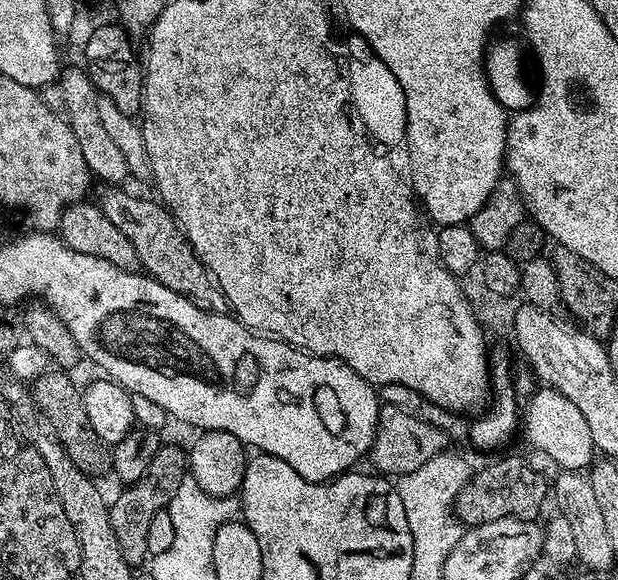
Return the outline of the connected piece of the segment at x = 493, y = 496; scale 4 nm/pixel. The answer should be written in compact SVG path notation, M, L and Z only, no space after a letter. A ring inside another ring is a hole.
M504 457L485 469L477 468L468 478L466 487L456 497L454 512L465 526L494 523L496 519L522 519L536 521L544 509L544 500L549 500L550 485L536 469L531 469L520 457Z

